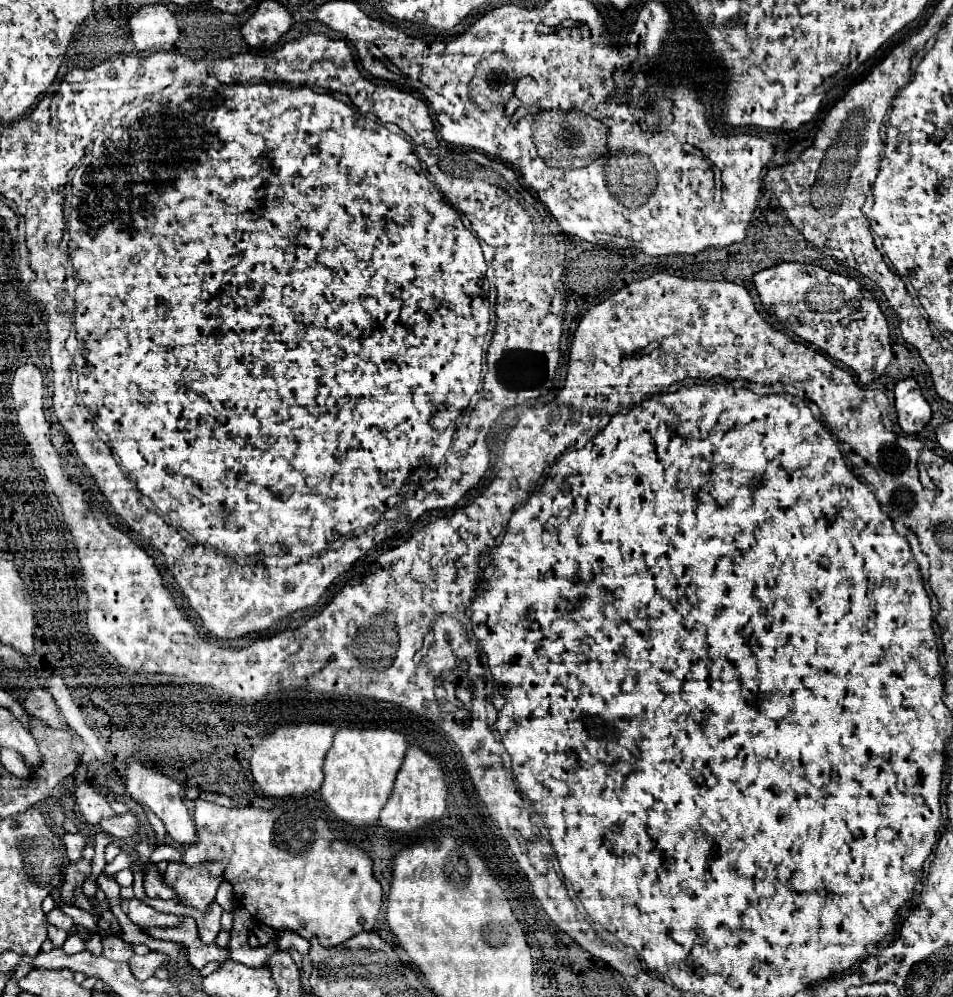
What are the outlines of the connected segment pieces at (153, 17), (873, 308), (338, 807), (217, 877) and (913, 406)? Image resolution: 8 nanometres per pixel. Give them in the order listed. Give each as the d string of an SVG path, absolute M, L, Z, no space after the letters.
M143 5L129 17L129 31L139 51L151 47L171 47L179 39L179 27L173 13L161 5Z
M779 263L775 267L763 269L753 275L755 289L759 293L759 299L767 313L773 313L775 319L787 329L793 331L797 337L801 337L805 343L811 343L819 347L829 357L841 361L849 369L855 371L861 385L867 385L869 381L877 379L889 361L893 359L891 343L889 343L889 327L887 321L875 303L871 295L865 295L857 281L851 277L825 271L817 265L805 265L805 263Z
M341 727L323 761L323 801L339 819L351 825L375 825L379 821L381 809L385 807L393 791L395 775L403 763L405 751L407 741L397 731Z
M171 861L165 871L165 883L177 891L177 895L191 903L191 907L205 911L215 901L217 887L223 881L227 861L207 861L199 867L189 867Z
M901 379L895 383L895 409L899 415L899 425L905 433L921 431L931 419L931 407L923 399L915 379Z

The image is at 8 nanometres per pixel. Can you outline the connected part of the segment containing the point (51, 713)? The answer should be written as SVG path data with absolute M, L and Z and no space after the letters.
M33 691L33 695L29 695L21 705L23 705L23 709L25 709L29 715L45 721L45 723L51 725L53 729L59 729L59 727L61 727L61 729L69 729L69 727L61 721L61 717L59 717L59 713L57 713L57 705L53 703L53 697L51 697L49 691Z

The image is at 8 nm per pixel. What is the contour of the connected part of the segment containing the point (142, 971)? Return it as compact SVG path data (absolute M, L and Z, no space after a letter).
M149 951L147 955L133 955L127 965L131 969L131 973L139 979L139 981L145 981L149 977L155 975L155 971L167 963L167 955L163 953L157 953L157 951Z

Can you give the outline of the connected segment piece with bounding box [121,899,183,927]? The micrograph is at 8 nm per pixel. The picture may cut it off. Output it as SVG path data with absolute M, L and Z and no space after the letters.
M131 899L131 901L121 903L121 909L125 913L129 913L129 919L139 927L179 927L183 921L181 915L155 911L153 907L145 905L139 899Z

